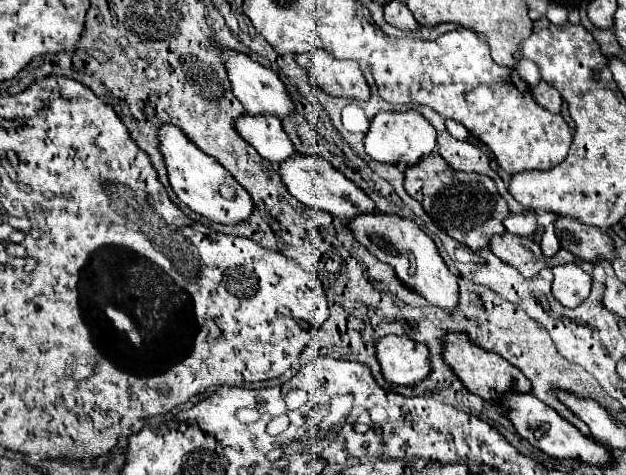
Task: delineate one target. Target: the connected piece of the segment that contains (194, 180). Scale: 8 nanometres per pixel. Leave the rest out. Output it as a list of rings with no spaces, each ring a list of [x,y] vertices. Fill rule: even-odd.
[[[163,125],[159,131],[159,147],[165,157],[165,165],[169,171],[169,183],[177,197],[195,213],[223,225],[239,225],[251,219],[253,215],[253,199],[249,193],[237,185],[233,175],[225,171],[223,165],[219,165],[213,157],[201,153],[181,129],[173,125]],[[237,193],[237,195],[235,195]],[[235,196],[235,199],[233,199]],[[226,198],[226,199],[225,199]]]

